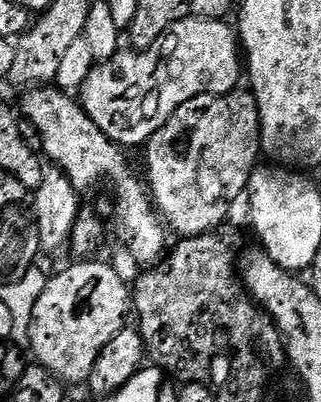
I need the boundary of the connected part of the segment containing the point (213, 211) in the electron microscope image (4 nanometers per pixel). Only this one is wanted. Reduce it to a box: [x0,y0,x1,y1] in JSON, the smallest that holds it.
[144,88,262,236]

